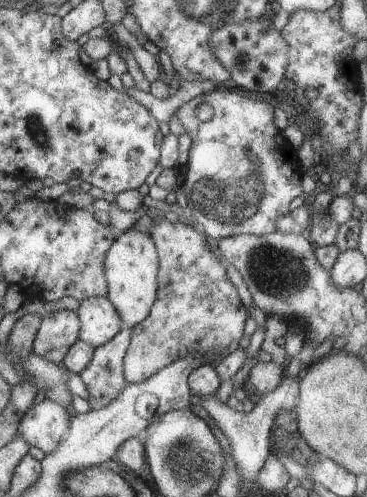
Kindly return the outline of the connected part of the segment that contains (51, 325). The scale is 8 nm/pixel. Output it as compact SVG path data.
M57 311L42 318L32 351L47 362L62 364L69 347L78 339L79 319L73 311Z

